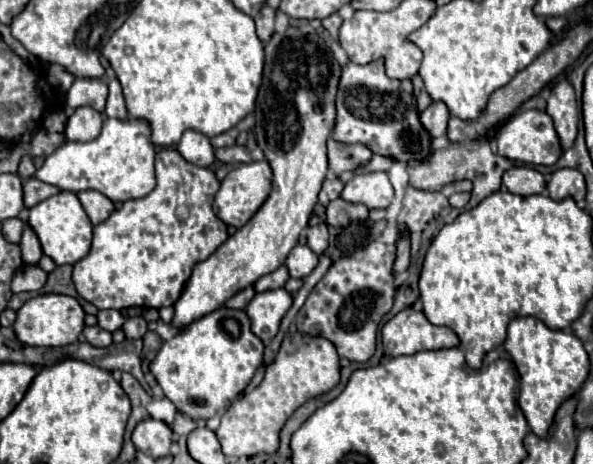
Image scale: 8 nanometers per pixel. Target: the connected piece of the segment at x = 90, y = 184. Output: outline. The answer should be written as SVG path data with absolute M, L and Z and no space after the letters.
M106 117L102 133L88 143L66 141L54 155L46 157L44 165L36 169L34 179L56 185L62 191L86 191L96 189L110 201L128 201L148 195L154 185L154 145L150 141L150 125L144 119L112 119Z

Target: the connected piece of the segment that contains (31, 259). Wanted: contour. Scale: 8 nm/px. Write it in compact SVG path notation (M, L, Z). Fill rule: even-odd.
M24 225L22 241L20 241L20 249L22 249L22 261L24 261L24 263L36 265L36 263L40 261L40 257L42 257L40 241L38 241L34 229L30 229L30 225Z

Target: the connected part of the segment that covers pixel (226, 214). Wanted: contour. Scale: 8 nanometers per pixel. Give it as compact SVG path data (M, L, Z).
M268 161L242 163L236 169L232 169L220 183L220 189L214 199L214 207L216 207L214 211L226 225L232 225L238 229L244 223L248 223L248 219L260 209L260 205L270 195L270 189L272 189L272 169L270 169Z

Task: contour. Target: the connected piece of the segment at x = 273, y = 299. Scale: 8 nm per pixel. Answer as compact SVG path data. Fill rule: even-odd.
M270 289L256 293L246 313L252 321L252 331L262 341L272 341L280 329L280 321L292 307L292 295L286 289Z

